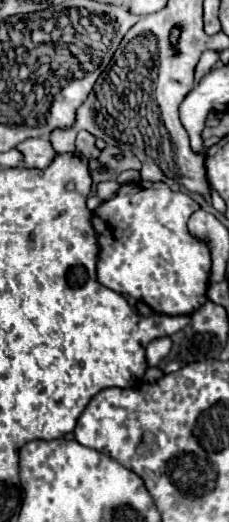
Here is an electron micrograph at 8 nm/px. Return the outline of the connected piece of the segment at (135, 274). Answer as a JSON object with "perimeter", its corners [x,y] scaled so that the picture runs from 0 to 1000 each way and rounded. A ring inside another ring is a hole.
{"perimeter":[[[594,347],[533,354],[498,381],[445,389],[402,416],[402,431],[428,443],[437,500],[428,500],[428,538],[533,565],[568,565],[638,580],[672,600],[716,603],[838,603],[900,577],[908,527],[917,527],[917,481],[900,467],[830,454],[812,427],[873,393],[812,370],[760,370],[716,351]]]}

